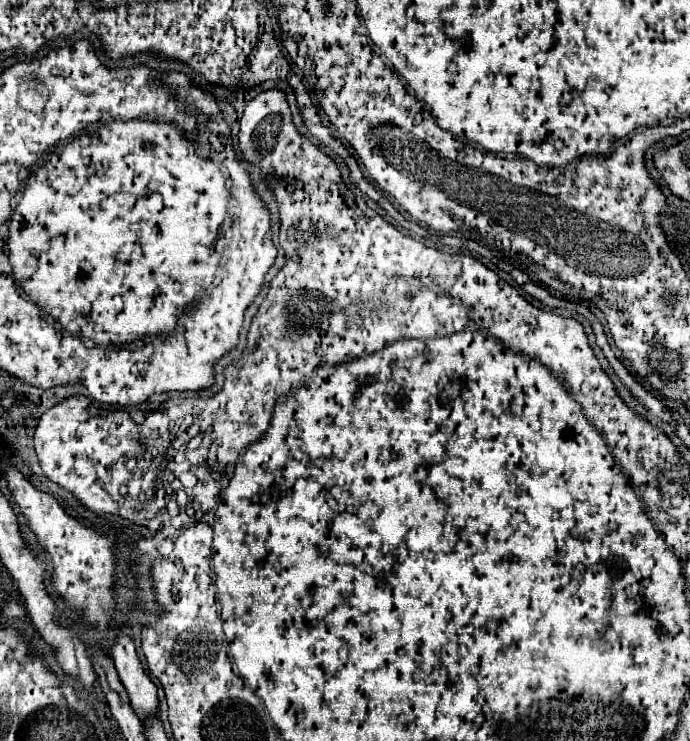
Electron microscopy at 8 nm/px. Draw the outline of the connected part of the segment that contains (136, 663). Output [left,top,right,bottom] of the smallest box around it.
[112,634,160,720]

